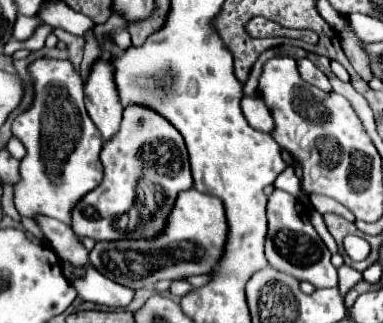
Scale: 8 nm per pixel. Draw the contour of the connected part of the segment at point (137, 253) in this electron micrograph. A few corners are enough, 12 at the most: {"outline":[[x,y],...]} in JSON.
{"outline":[[178,194],[158,236],[96,242],[90,264],[126,288],[210,274],[222,200]]}

